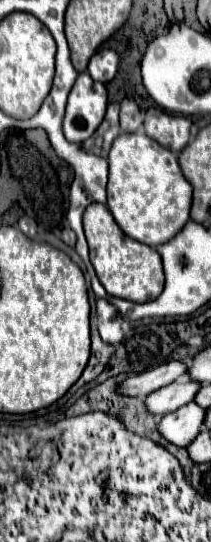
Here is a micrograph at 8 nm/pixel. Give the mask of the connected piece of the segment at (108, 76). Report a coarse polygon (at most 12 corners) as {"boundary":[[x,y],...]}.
{"boundary":[[109,48],[89,60],[93,80],[113,80],[119,56]]}

